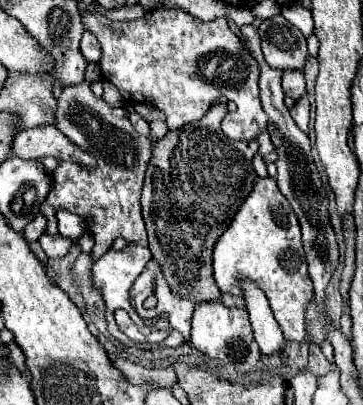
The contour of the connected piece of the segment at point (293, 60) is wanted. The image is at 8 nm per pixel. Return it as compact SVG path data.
M274 16L258 26L262 54L270 68L302 70L308 58L306 38L284 16Z

